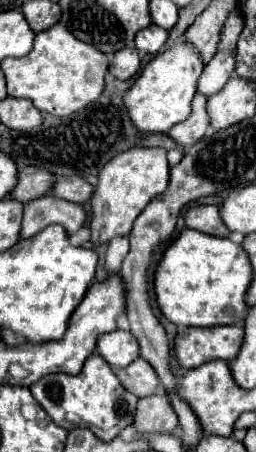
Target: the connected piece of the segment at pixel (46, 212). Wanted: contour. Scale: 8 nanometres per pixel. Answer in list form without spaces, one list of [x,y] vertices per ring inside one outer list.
[[[44,195],[40,199],[34,199],[24,205],[24,221],[22,221],[22,237],[34,237],[48,225],[62,225],[68,235],[76,233],[86,223],[86,211],[82,205],[56,199],[52,195]]]

